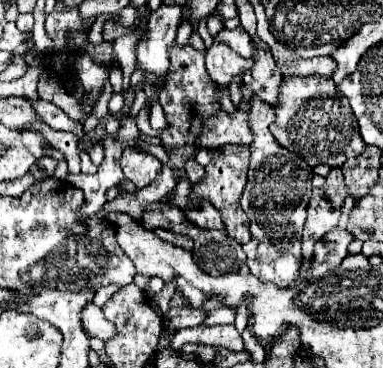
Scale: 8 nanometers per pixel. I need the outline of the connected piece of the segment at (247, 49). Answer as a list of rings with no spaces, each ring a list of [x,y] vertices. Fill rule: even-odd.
[[[239,26],[235,30],[227,30],[223,28],[217,36],[215,36],[217,42],[225,42],[229,44],[237,54],[241,54],[243,58],[251,58],[253,56],[253,44],[251,44],[251,38],[249,34]]]

